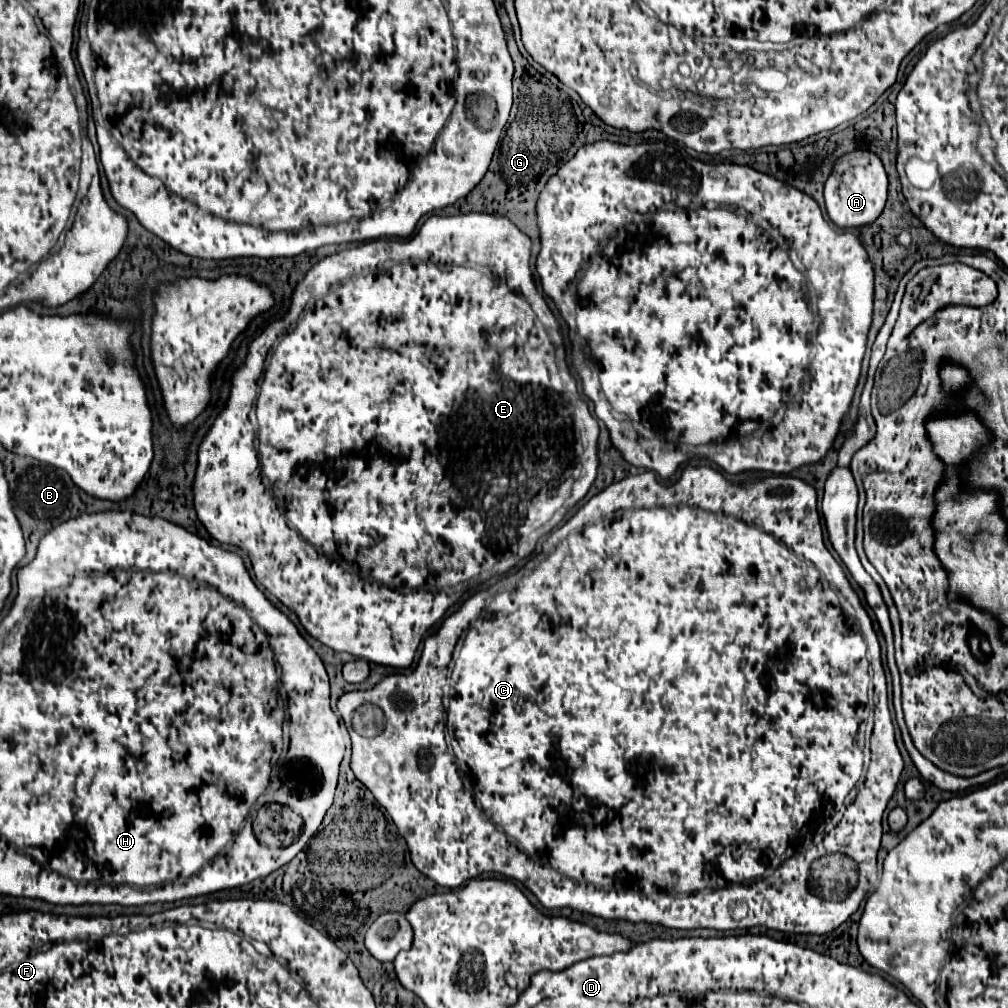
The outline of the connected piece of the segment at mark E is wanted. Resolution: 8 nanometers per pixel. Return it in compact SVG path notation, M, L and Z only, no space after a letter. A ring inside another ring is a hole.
M468 213L456 217L432 215L410 239L404 241L378 239L346 249L338 255L326 257L308 271L304 281L300 281L294 297L291 297L291 306L285 316L270 322L264 333L250 343L250 353L246 363L234 373L228 405L216 417L212 429L208 431L198 451L194 507L198 519L208 529L208 533L222 543L242 549L250 557L254 575L264 585L264 589L270 591L282 605L292 609L300 625L322 645L334 651L346 651L350 655L380 665L410 667L426 631L438 619L444 617L448 607L452 607L462 597L468 583L474 579L486 581L496 573L502 575L508 569L512 569L520 559L530 557L536 549L542 527L546 525L548 519L552 519L552 515L556 515L556 511L560 511L560 507L564 507L564 503L572 495L574 485L580 485L580 499L582 499L588 493L590 485L594 483L596 469L598 469L598 423L590 415L586 403L580 401L578 393L564 391L564 383L560 379L554 359L556 347L550 335L544 331L548 325L556 327L550 309L530 307L530 303L524 301L536 293L528 287L534 285L530 273L530 251L532 251L530 237L518 231L516 225L510 223L506 217ZM277 345L264 371L264 361ZM262 373L264 373L264 381L260 385L260 395L258 395L258 381ZM254 403L260 423L260 465L264 467L262 469L264 477L272 489L266 489L256 457L256 435L252 433L250 417L248 417ZM486 457L488 457L488 521L486 521L486 507L484 507Z

